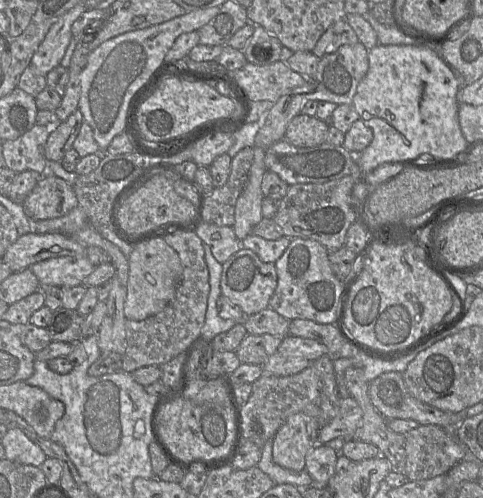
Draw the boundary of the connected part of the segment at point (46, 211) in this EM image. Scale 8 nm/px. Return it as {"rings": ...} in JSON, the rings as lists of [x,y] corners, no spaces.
{"rings":[[[52,174],[43,175],[22,204],[30,220],[59,218],[77,205],[72,186]]]}

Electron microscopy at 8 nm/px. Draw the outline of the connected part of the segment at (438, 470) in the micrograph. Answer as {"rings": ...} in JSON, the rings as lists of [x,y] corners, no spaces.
{"rings":[[[419,425],[405,435],[406,468],[405,477],[409,481],[431,479],[446,475],[449,470],[463,461],[466,454],[465,447],[450,434],[436,425]]]}

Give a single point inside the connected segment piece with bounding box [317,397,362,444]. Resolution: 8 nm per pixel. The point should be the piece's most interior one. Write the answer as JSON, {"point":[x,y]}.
{"point":[344,425]}

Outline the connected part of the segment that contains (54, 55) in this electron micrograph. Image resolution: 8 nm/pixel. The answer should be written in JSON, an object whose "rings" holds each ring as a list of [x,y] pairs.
{"rings":[[[76,5],[49,29],[44,40],[31,59],[31,68],[46,76],[53,68],[60,65],[72,39],[72,24],[87,11],[83,5]]]}

